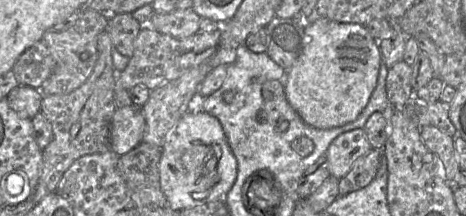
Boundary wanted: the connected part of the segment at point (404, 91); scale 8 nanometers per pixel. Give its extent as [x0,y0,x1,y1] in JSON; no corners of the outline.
[386,60,413,110]

